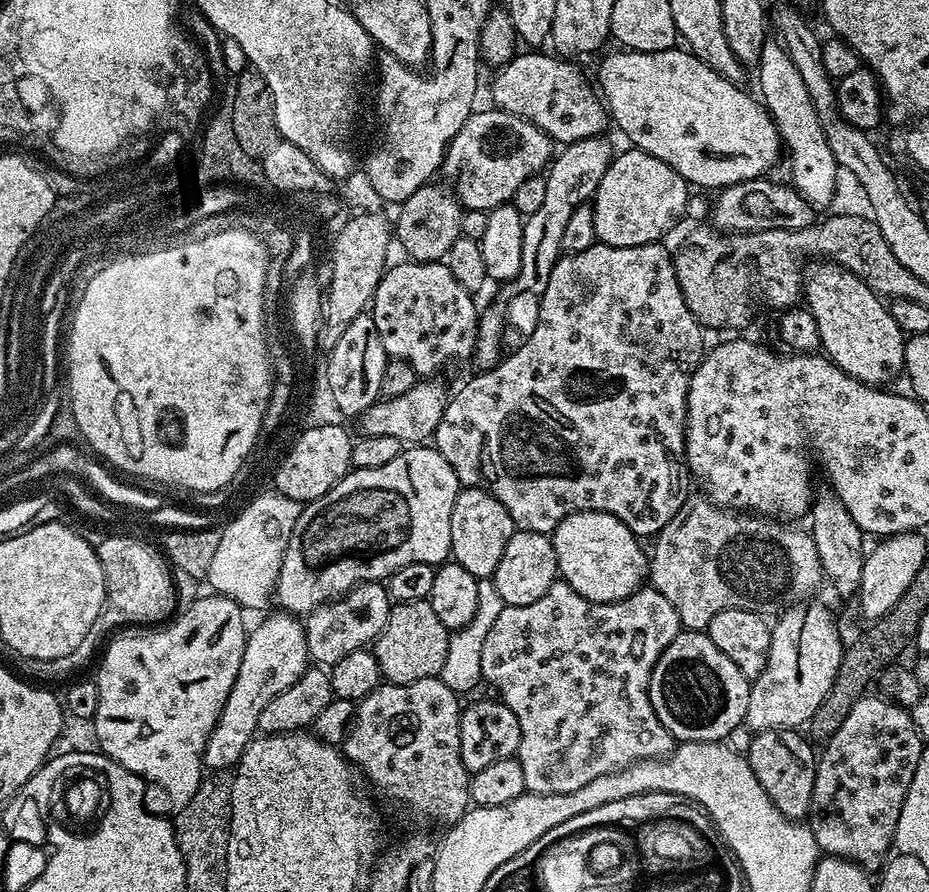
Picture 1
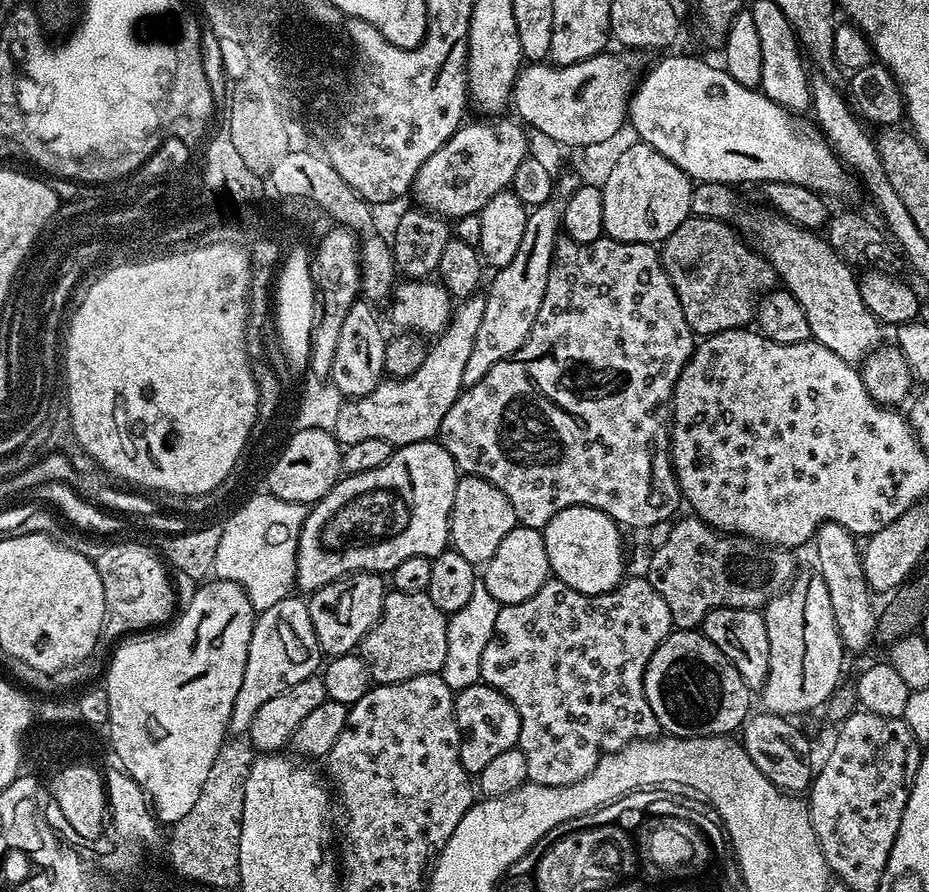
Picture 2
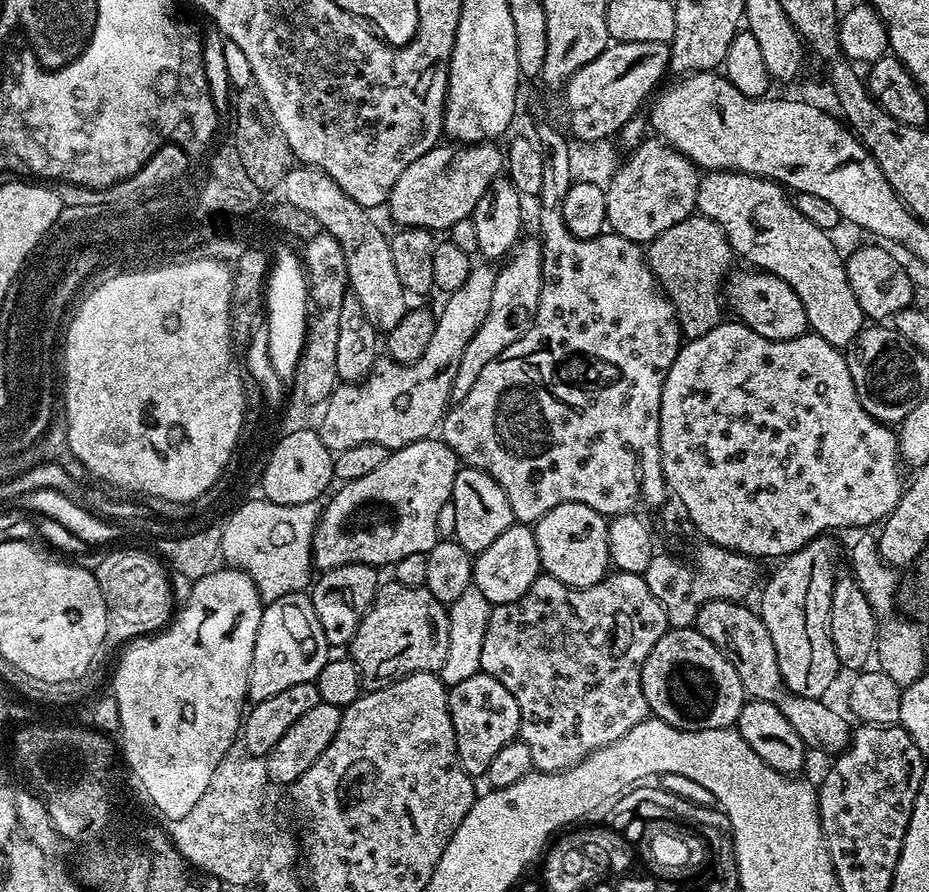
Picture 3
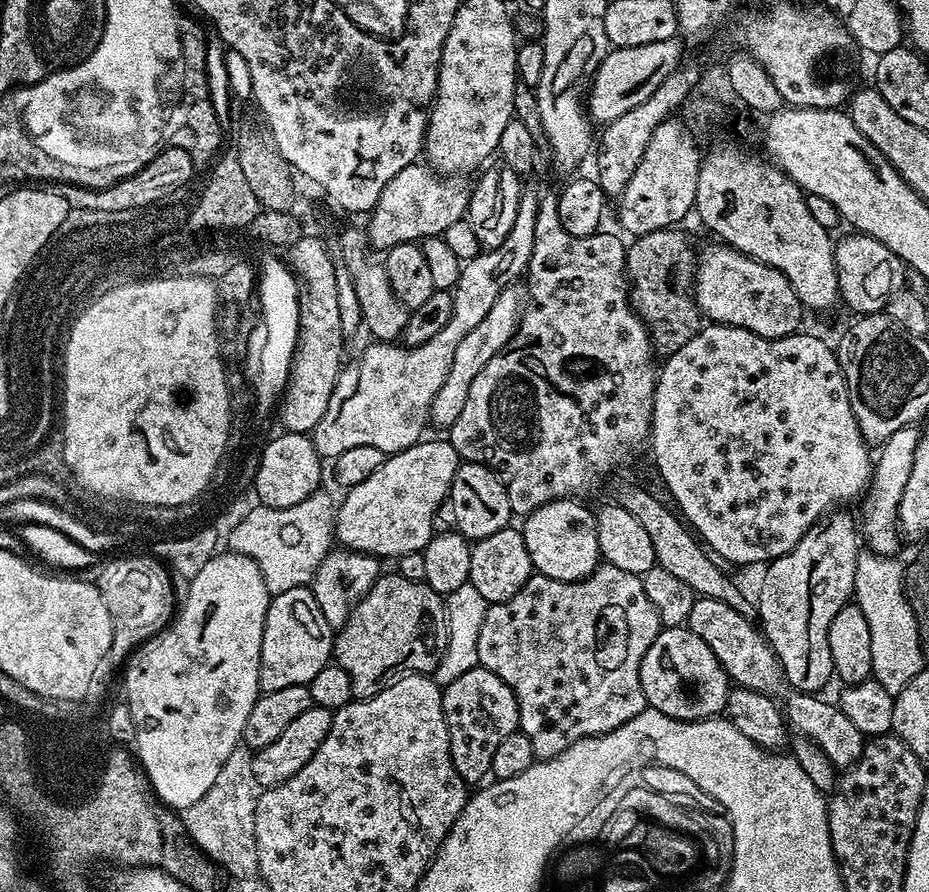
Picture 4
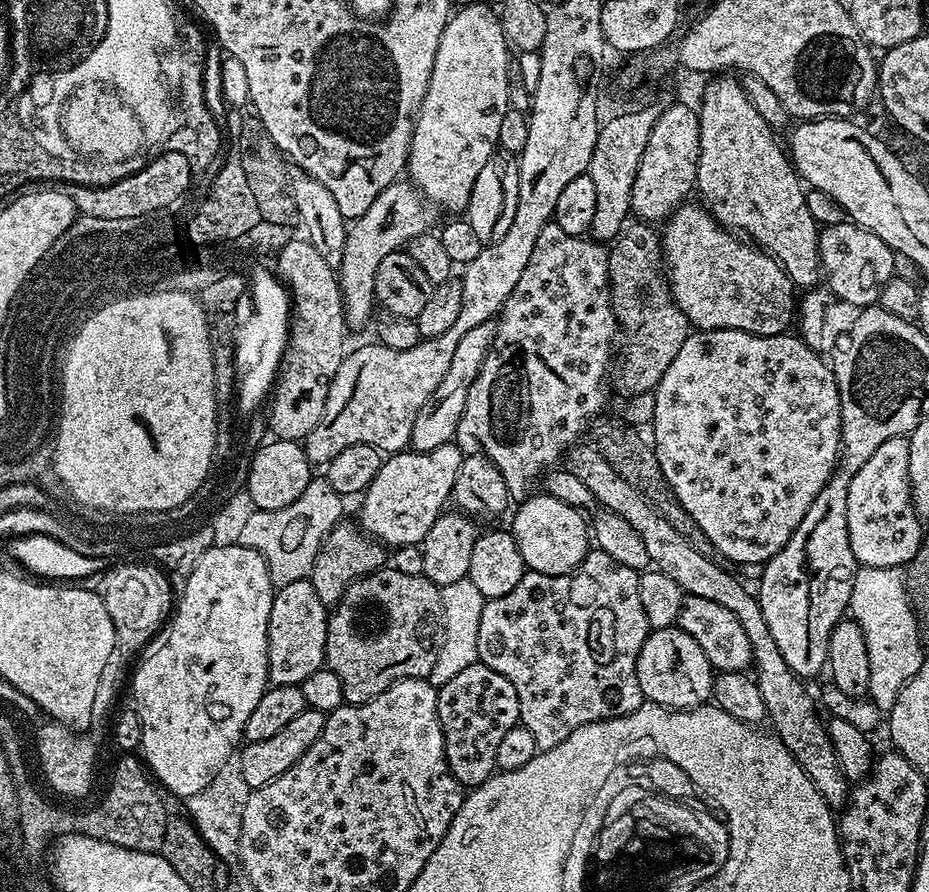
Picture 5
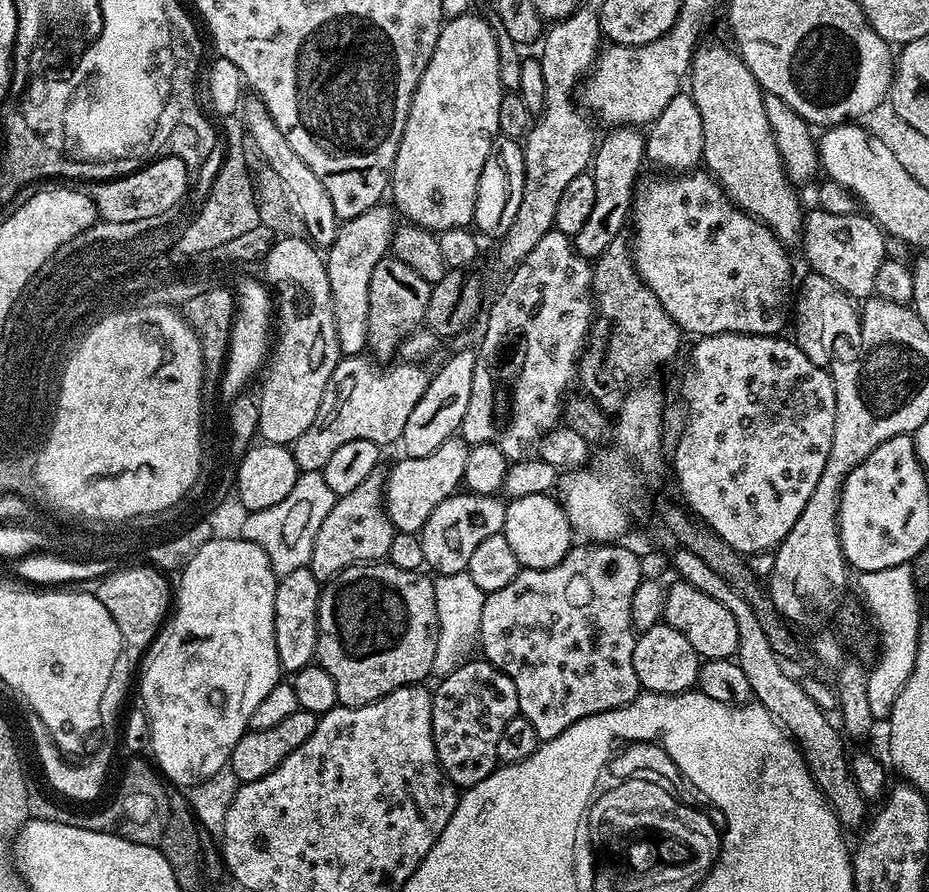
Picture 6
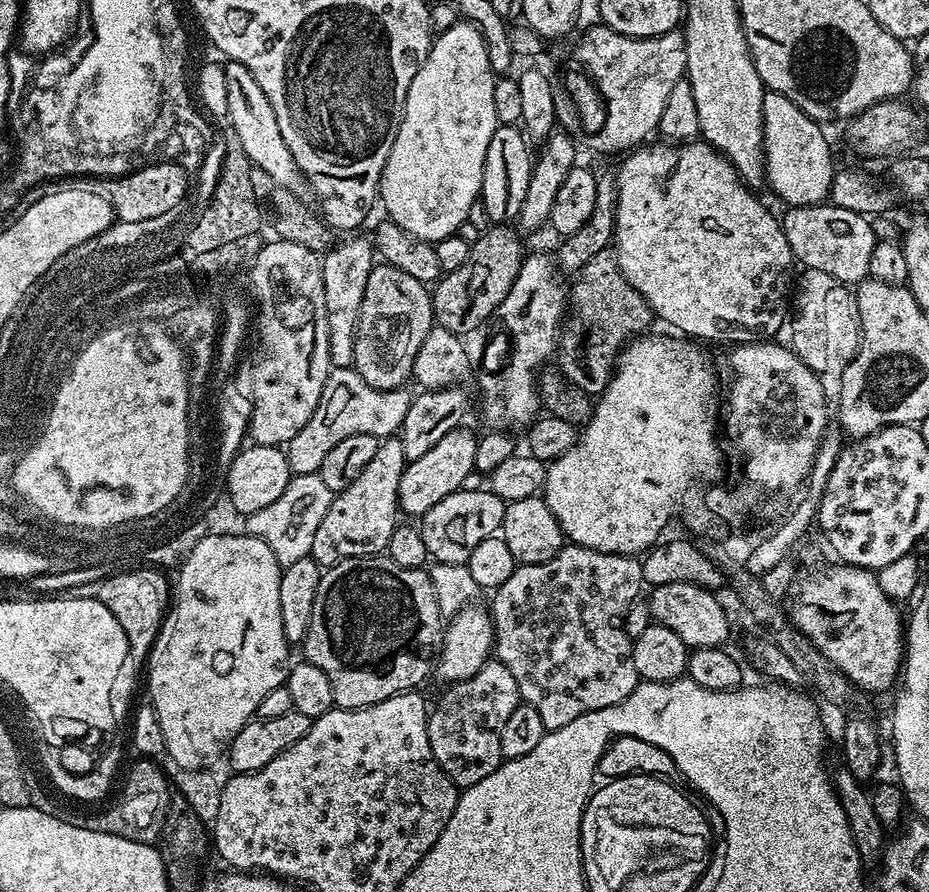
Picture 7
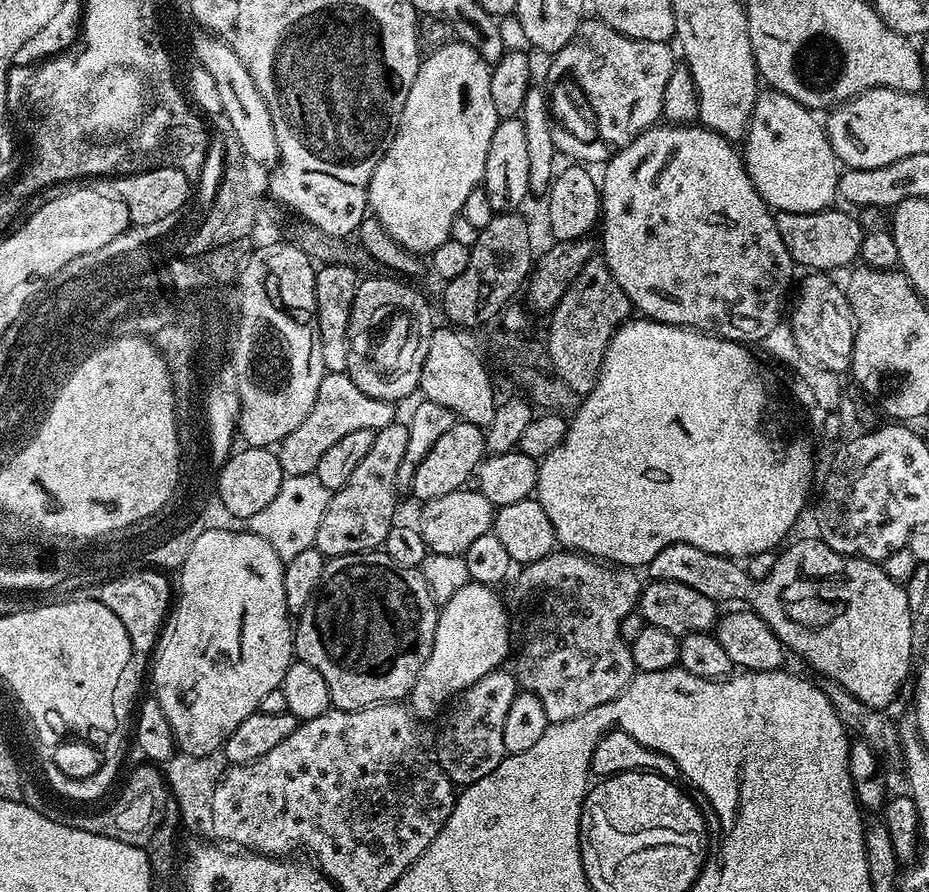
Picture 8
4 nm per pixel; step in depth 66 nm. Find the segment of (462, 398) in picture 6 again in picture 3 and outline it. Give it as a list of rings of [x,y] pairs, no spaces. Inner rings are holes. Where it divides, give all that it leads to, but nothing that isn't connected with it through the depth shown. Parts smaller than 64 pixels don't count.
[[[539,235],[527,236],[517,243],[507,261],[509,264],[496,273],[494,294],[490,294],[490,310],[486,310],[486,318],[482,326],[478,326],[474,338],[470,338],[470,346],[462,350],[462,362],[458,362],[458,374],[454,374],[451,397],[453,401],[466,398],[466,394],[470,394],[470,386],[480,380],[482,369],[504,355],[504,351],[514,342],[518,342],[518,338],[524,336],[532,317],[536,315],[542,290],[542,250]]]

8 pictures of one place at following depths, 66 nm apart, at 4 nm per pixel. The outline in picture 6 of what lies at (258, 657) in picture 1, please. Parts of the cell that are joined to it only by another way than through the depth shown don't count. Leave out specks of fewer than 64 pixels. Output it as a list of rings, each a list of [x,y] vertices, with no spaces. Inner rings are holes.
[[[311,567],[299,568],[293,573],[279,577],[274,594],[274,642],[278,646],[280,667],[285,673],[295,674],[313,663],[318,642],[318,610],[322,582],[312,572]]]

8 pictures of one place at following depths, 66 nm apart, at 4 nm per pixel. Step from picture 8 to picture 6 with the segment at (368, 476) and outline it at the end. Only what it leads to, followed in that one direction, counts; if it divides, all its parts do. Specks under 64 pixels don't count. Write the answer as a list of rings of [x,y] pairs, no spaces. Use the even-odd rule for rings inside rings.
[[[378,467],[353,493],[339,497],[326,522],[318,530],[318,538],[314,538],[310,567],[321,582],[335,581],[340,573],[355,564],[371,564],[387,557],[394,529],[388,511],[384,509],[385,485],[385,469]]]

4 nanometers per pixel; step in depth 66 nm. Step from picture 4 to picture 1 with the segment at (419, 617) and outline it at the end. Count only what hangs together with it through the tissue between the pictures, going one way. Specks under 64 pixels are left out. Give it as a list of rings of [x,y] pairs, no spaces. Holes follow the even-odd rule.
[[[427,600],[393,603],[386,626],[382,626],[374,641],[381,677],[389,684],[409,684],[427,676],[439,677],[442,662],[446,662],[449,635],[450,629],[442,626],[438,614],[434,614],[434,606],[430,606]]]

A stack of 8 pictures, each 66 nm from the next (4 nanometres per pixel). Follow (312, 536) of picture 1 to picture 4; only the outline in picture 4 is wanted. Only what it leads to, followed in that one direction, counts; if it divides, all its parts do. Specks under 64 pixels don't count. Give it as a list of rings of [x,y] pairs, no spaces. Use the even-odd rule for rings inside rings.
[[[429,438],[421,439],[420,443],[410,446],[401,452],[393,452],[385,459],[382,466],[378,466],[378,470],[374,470],[374,474],[370,474],[370,478],[366,478],[366,482],[358,482],[358,486],[347,489],[343,493],[344,501],[339,501],[336,509],[336,530],[334,533],[335,539],[338,541],[339,547],[347,548],[355,553],[364,552],[368,556],[377,558],[385,558],[384,556],[393,556],[399,558],[410,554],[411,552],[423,552],[424,547],[432,541],[434,535],[434,527],[432,528],[432,519],[436,516],[436,511],[440,508],[440,503],[443,505],[448,498],[448,491],[452,485],[452,479],[456,473],[456,467],[462,463],[460,456],[454,450],[454,446],[447,439],[444,440],[428,440]]]

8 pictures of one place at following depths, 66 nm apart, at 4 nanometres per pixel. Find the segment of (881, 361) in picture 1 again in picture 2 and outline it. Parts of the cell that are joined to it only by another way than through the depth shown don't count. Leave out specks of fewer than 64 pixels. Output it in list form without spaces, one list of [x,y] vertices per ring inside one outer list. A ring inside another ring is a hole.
[[[740,212],[736,216],[736,220],[734,219],[735,227],[755,245],[764,259],[772,263],[772,269],[776,271],[783,287],[794,298],[798,298],[798,306],[802,306],[802,310],[806,310],[806,322],[812,331],[811,339],[826,346],[826,350],[834,350],[834,354],[838,354],[838,358],[849,362],[860,362],[871,356],[881,347],[882,325],[870,312],[866,302],[862,302],[857,273],[852,273],[855,272],[853,265],[849,264],[840,253],[835,252],[823,235],[792,224],[784,216],[778,216],[772,212],[765,213]]]

